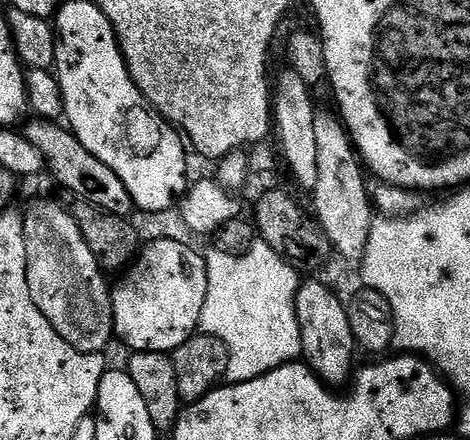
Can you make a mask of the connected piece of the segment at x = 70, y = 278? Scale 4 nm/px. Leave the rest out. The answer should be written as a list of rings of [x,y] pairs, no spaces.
[[[35,204],[28,210],[27,217],[22,217],[21,234],[25,238],[29,294],[37,310],[41,310],[45,318],[49,318],[53,330],[57,330],[57,334],[61,334],[61,338],[65,338],[69,346],[79,352],[103,352],[106,344],[115,336],[111,288],[107,284],[108,277],[89,250],[74,215],[68,209],[66,212],[59,204]]]

